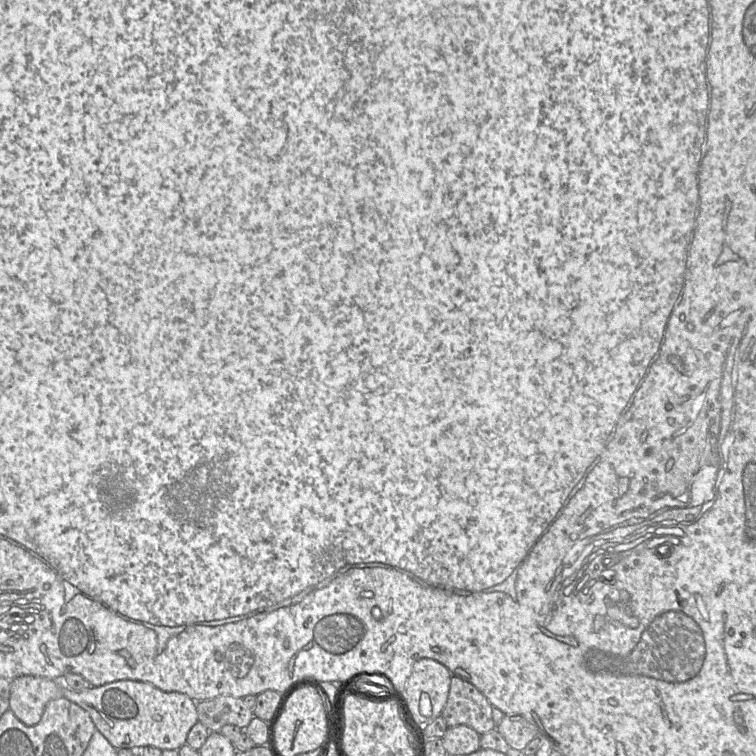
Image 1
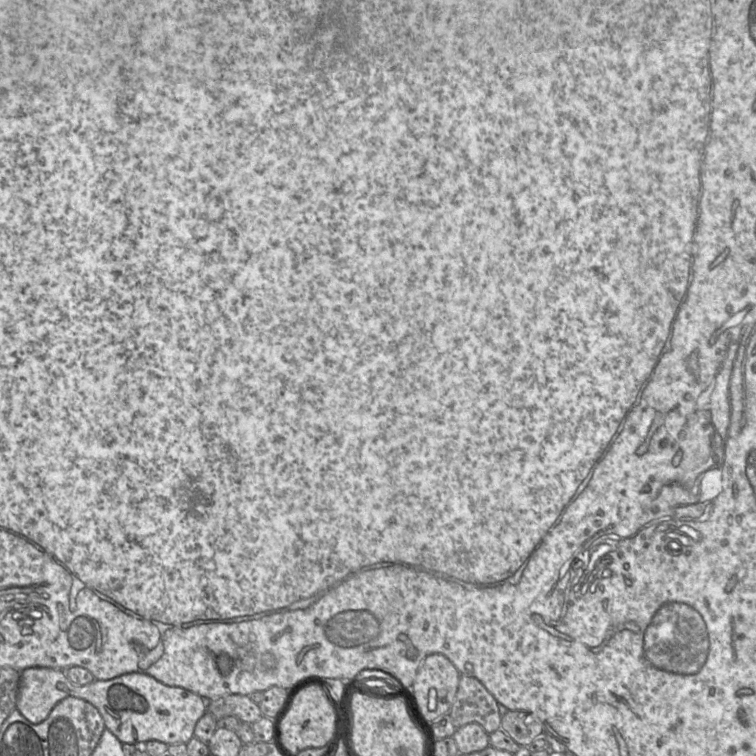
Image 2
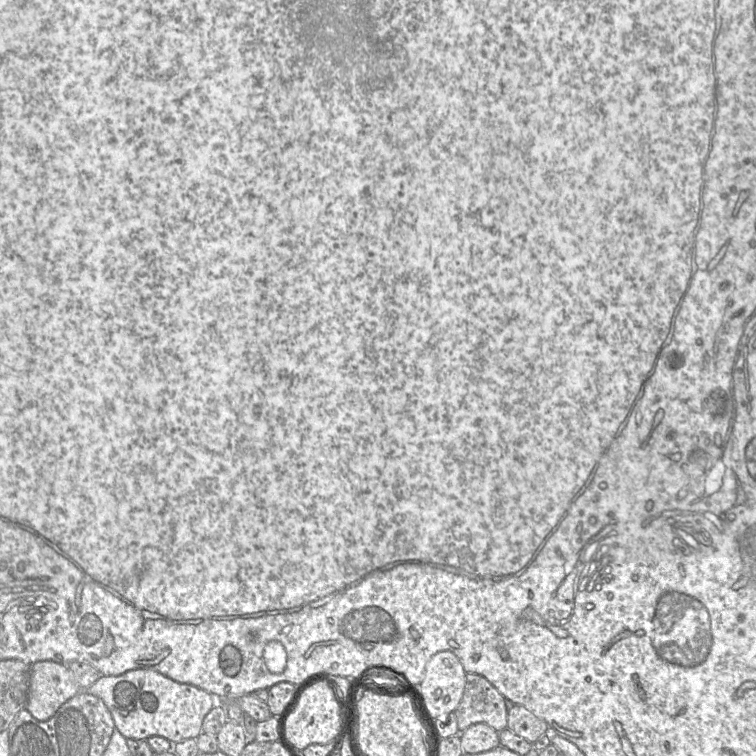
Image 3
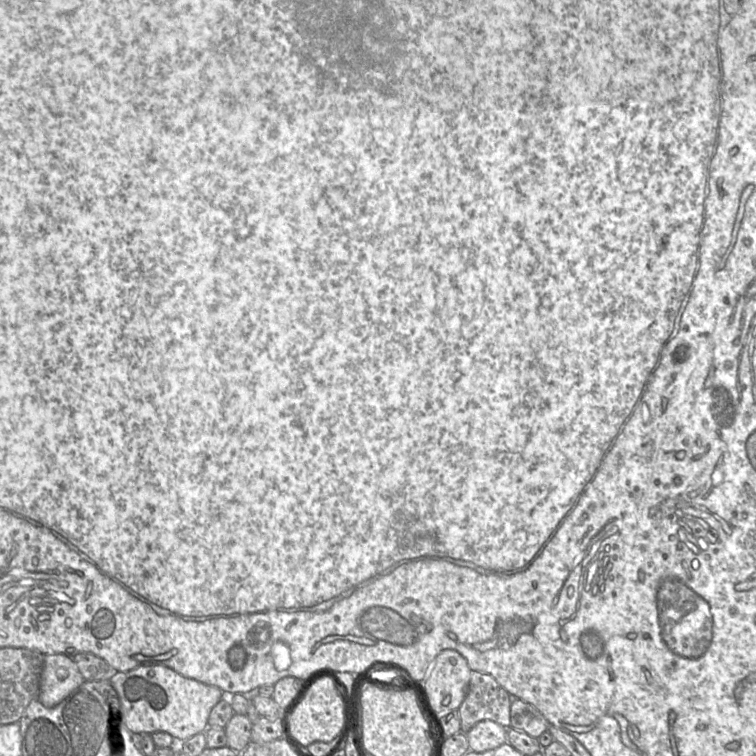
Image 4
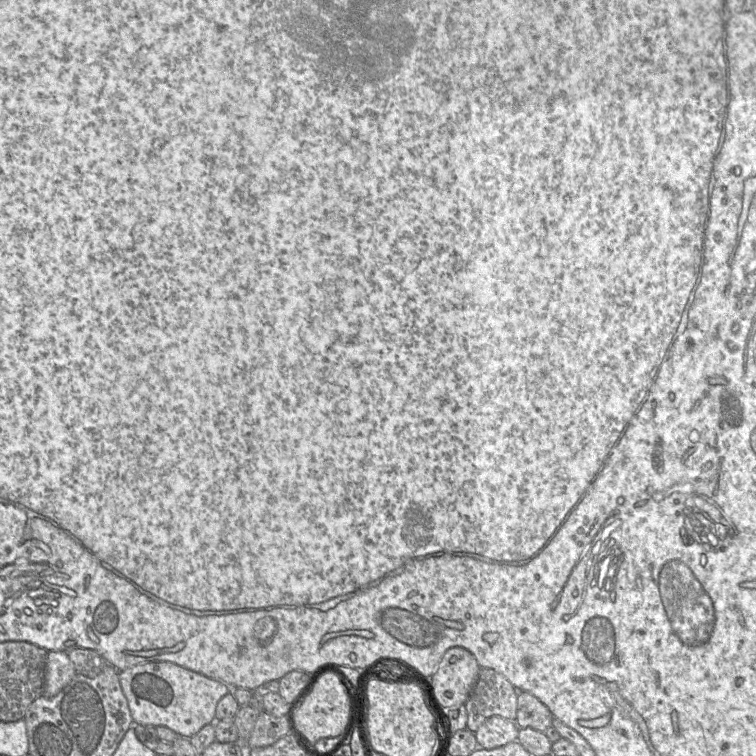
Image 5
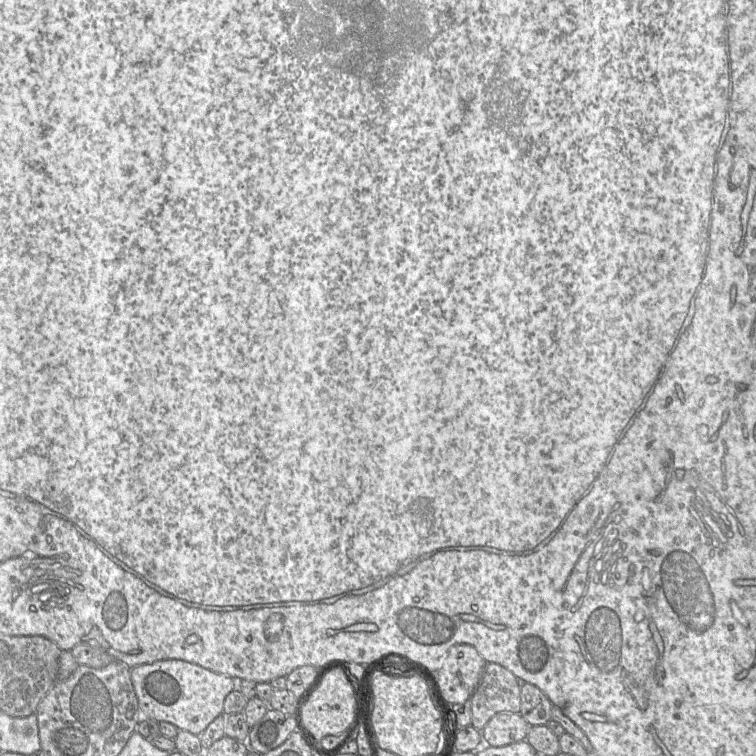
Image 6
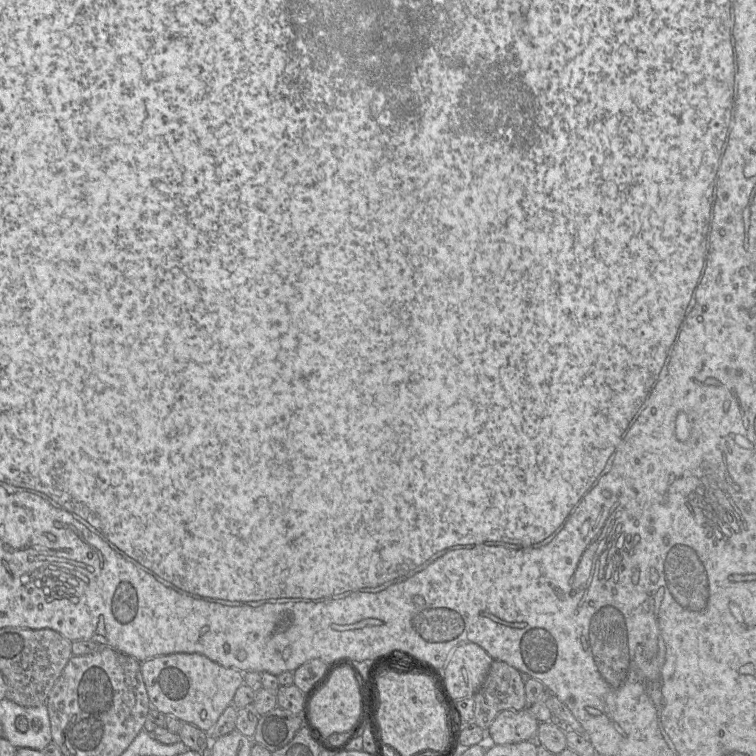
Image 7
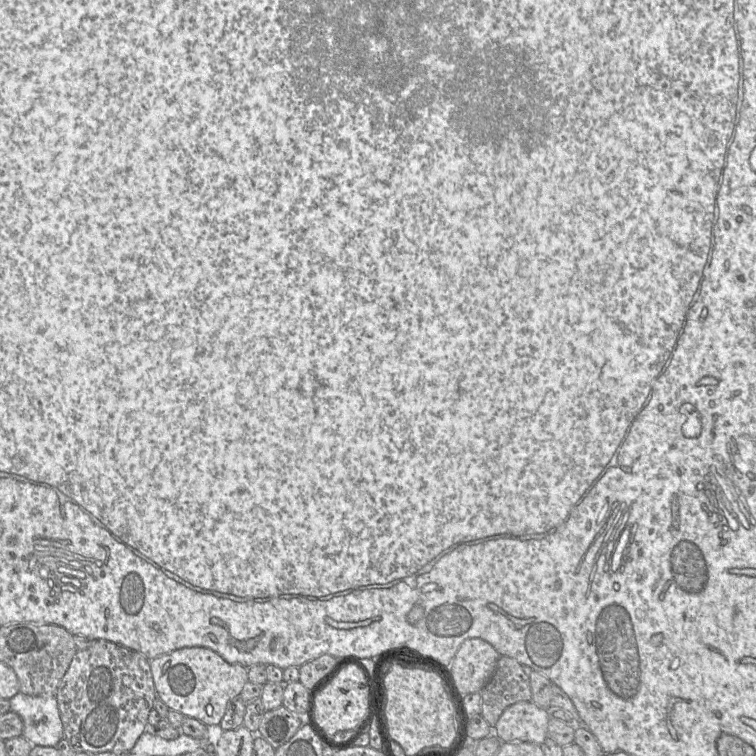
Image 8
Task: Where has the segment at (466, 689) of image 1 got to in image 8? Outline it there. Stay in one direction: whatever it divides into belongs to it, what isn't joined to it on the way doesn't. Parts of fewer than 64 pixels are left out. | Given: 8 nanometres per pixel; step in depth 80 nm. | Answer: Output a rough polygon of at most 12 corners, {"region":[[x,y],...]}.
{"region":[[500,656],[480,693],[494,727],[508,706],[531,701],[528,670]]}

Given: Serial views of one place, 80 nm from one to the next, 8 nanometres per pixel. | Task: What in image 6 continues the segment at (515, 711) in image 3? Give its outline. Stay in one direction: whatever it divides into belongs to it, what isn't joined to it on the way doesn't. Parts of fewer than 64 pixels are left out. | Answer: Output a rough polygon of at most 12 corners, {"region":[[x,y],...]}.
{"region":[[521,682],[520,714],[546,725],[552,702],[535,685]]}

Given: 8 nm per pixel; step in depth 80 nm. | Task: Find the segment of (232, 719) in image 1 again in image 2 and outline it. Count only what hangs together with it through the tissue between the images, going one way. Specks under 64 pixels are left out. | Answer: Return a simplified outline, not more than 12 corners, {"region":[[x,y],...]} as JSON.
{"region":[[247,695],[207,700],[207,712],[218,722],[235,716],[247,723],[262,717]]}

